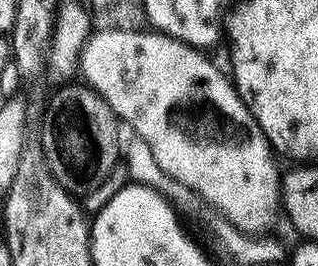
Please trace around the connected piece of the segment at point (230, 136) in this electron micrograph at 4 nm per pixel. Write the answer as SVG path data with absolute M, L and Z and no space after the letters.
M102 29L91 32L86 45L83 46L78 55L78 69L82 73L81 80L90 88L97 91L102 98L112 107L112 111L118 116L119 122L130 124L130 129L135 138L144 143L152 150L152 156L156 158L156 163L160 163L160 171L164 171L172 179L184 183L199 198L202 197L215 209L219 218L231 221L234 226L242 233L251 235L262 235L274 225L274 216L279 216L280 202L282 200L282 186L280 184L280 169L274 166L275 158L272 156L270 144L266 142L266 136L260 131L260 127L254 122L254 117L248 111L248 107L240 99L238 90L234 88L234 82L225 72L221 73L212 62L209 61L207 54L201 49L193 49L182 41L172 39L163 33L145 31L146 33L137 33L134 29Z

